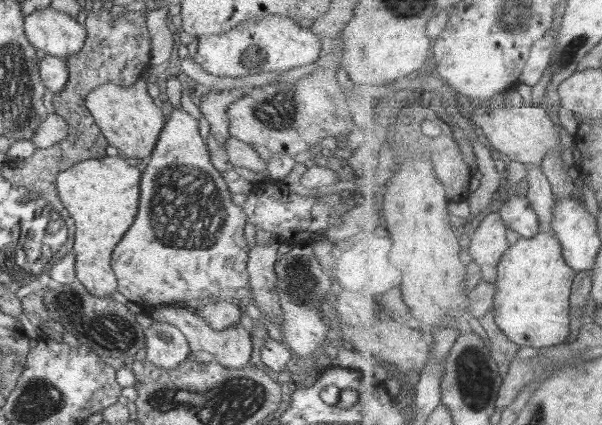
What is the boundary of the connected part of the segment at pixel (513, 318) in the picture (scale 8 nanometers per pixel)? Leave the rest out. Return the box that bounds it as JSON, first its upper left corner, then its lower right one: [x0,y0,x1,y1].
[496,231,579,349]

